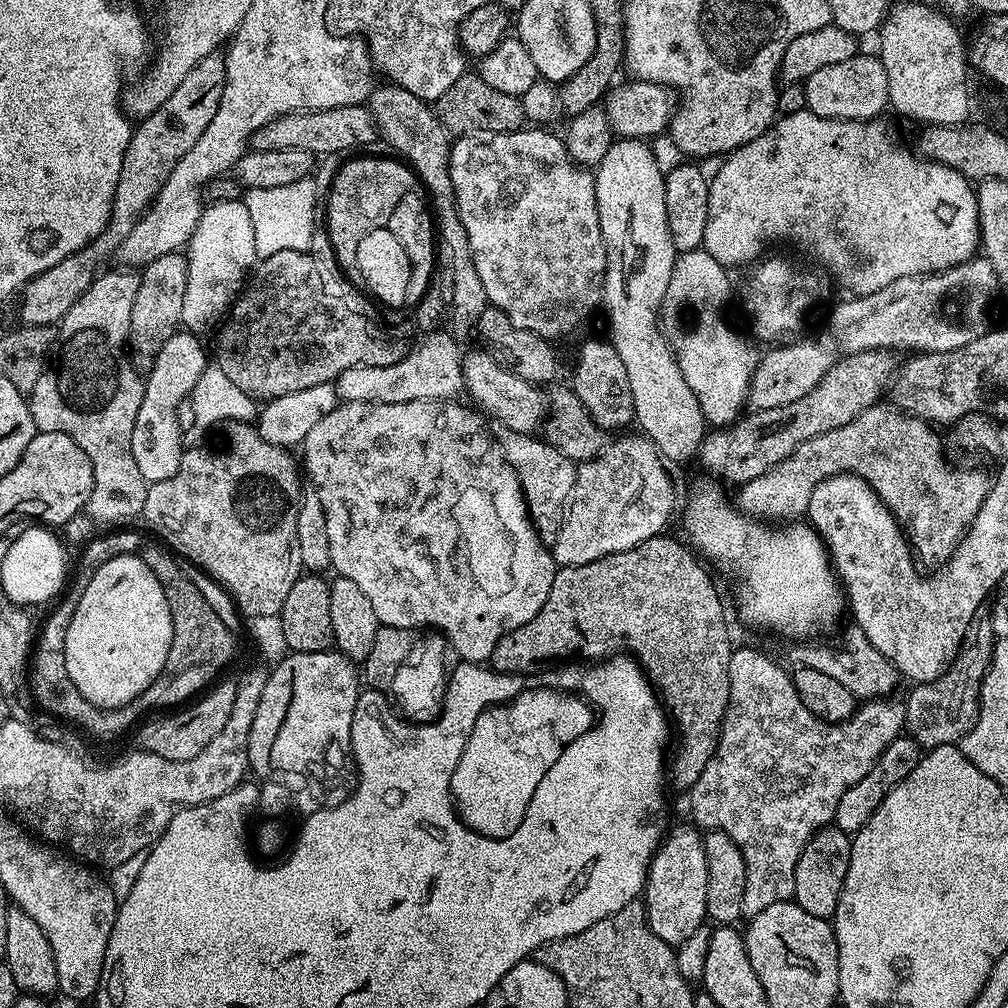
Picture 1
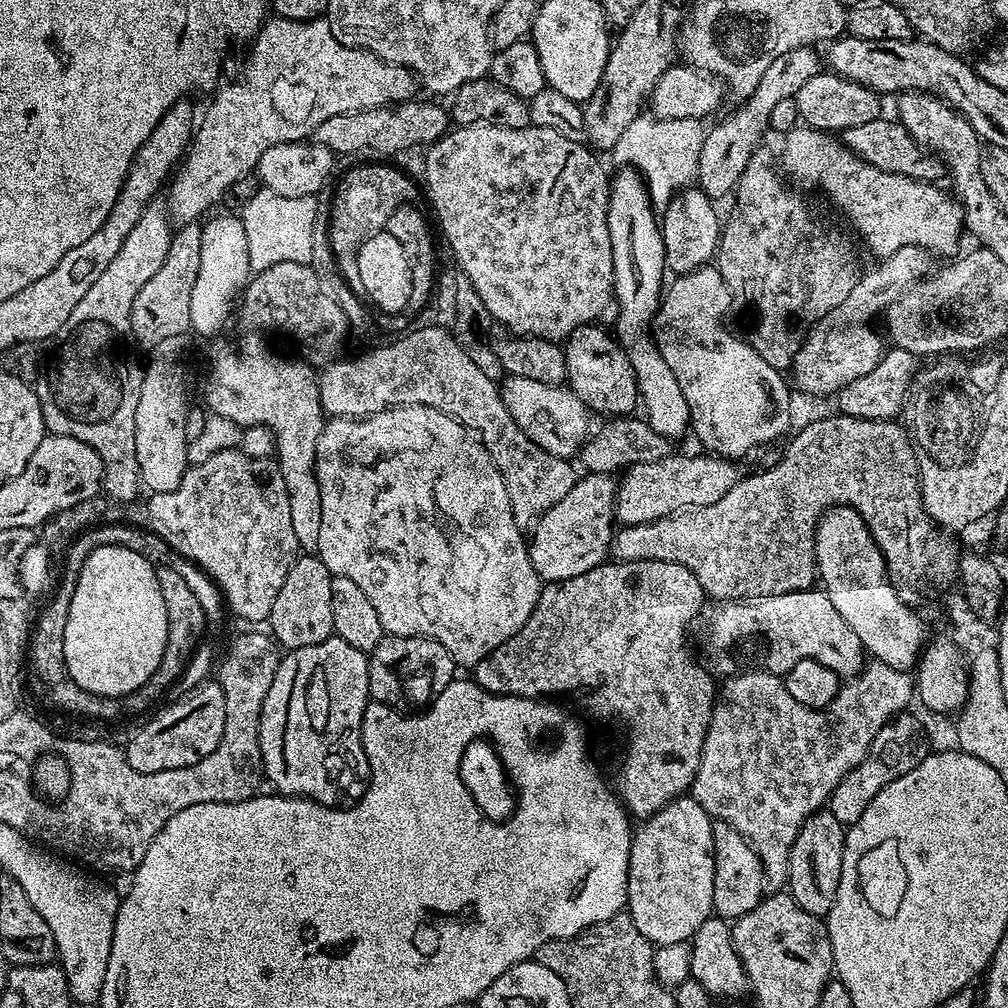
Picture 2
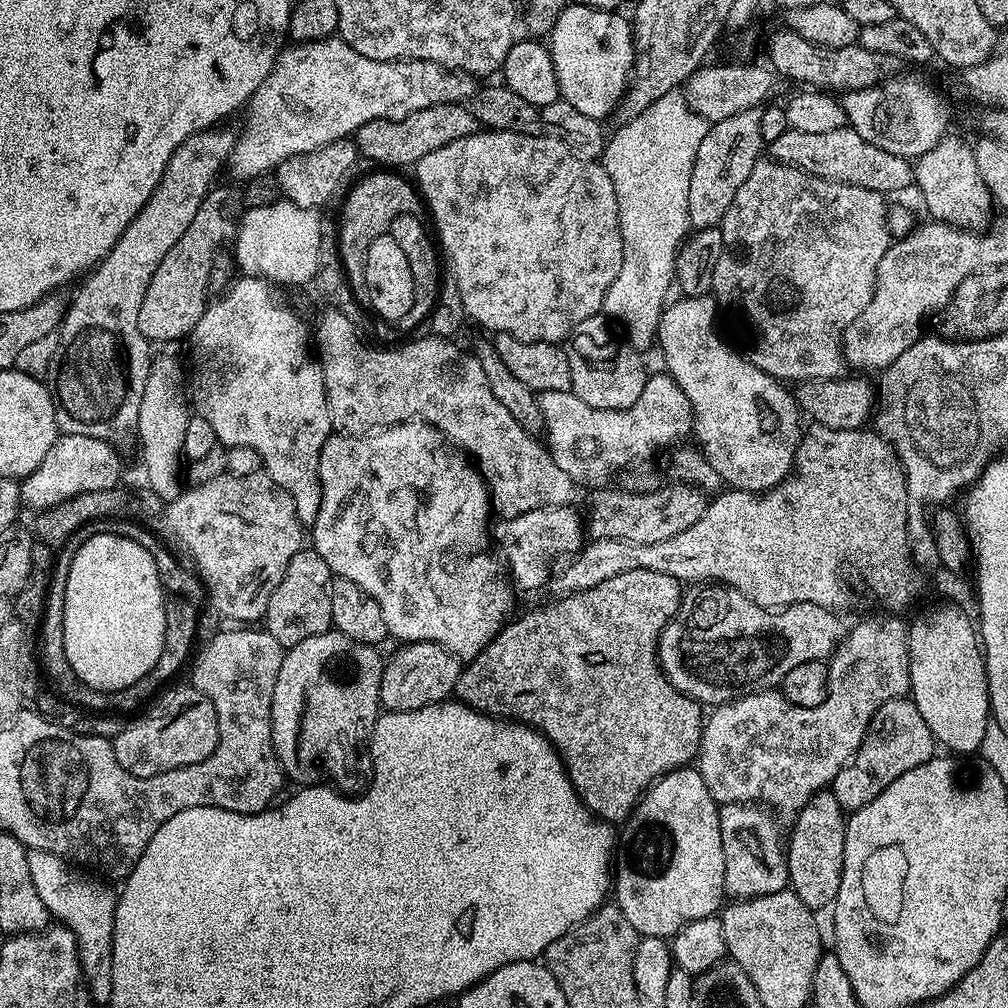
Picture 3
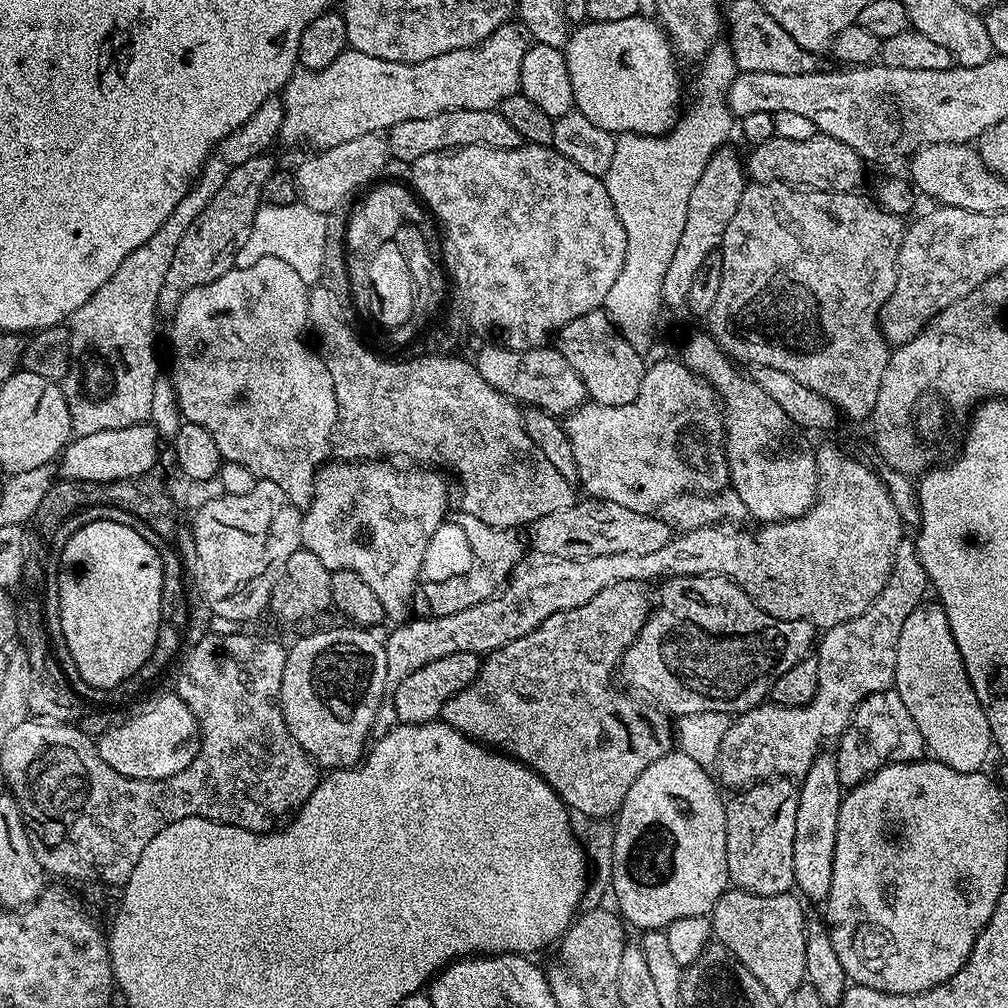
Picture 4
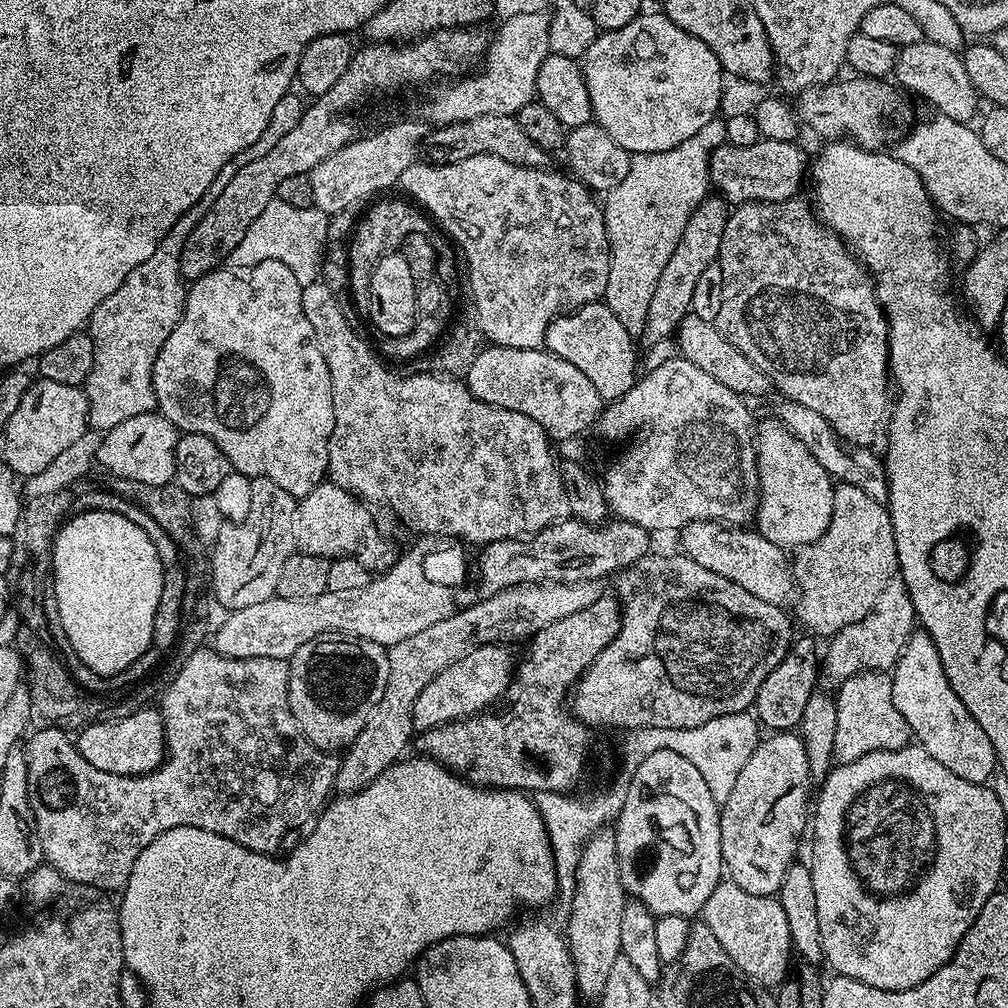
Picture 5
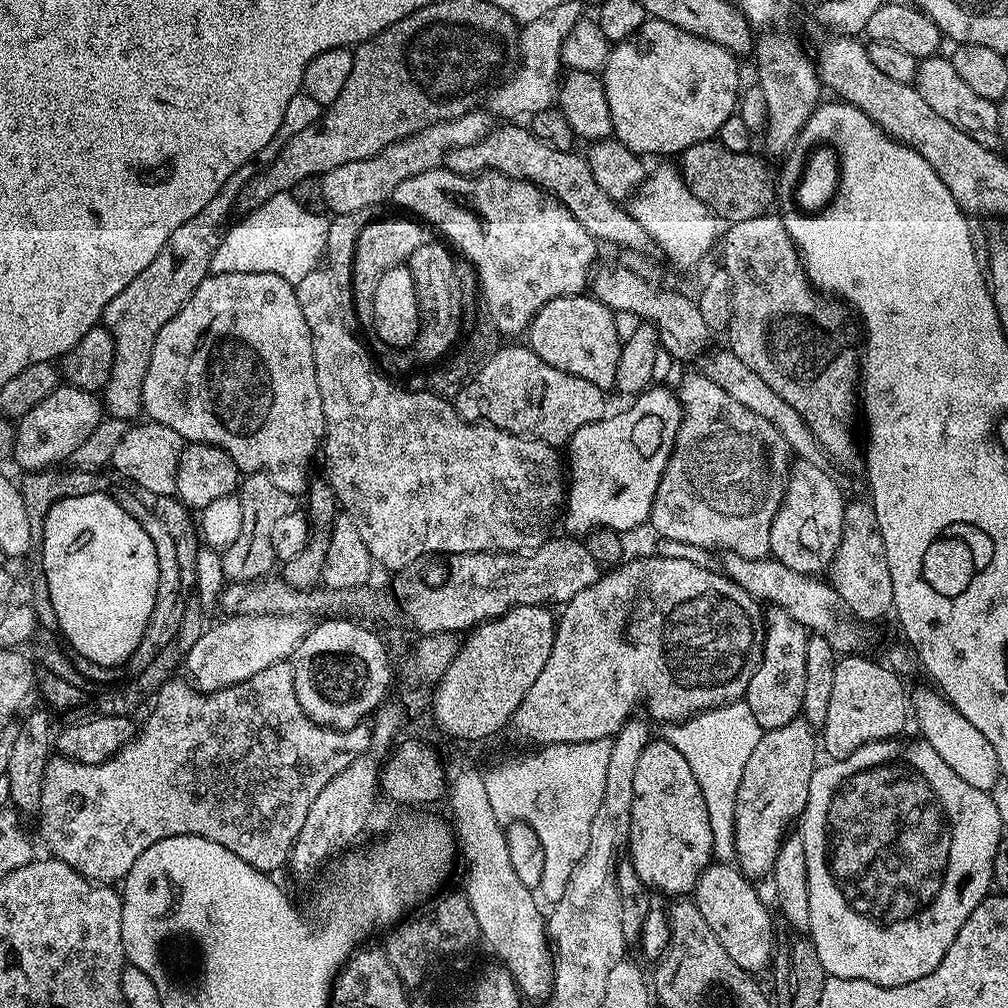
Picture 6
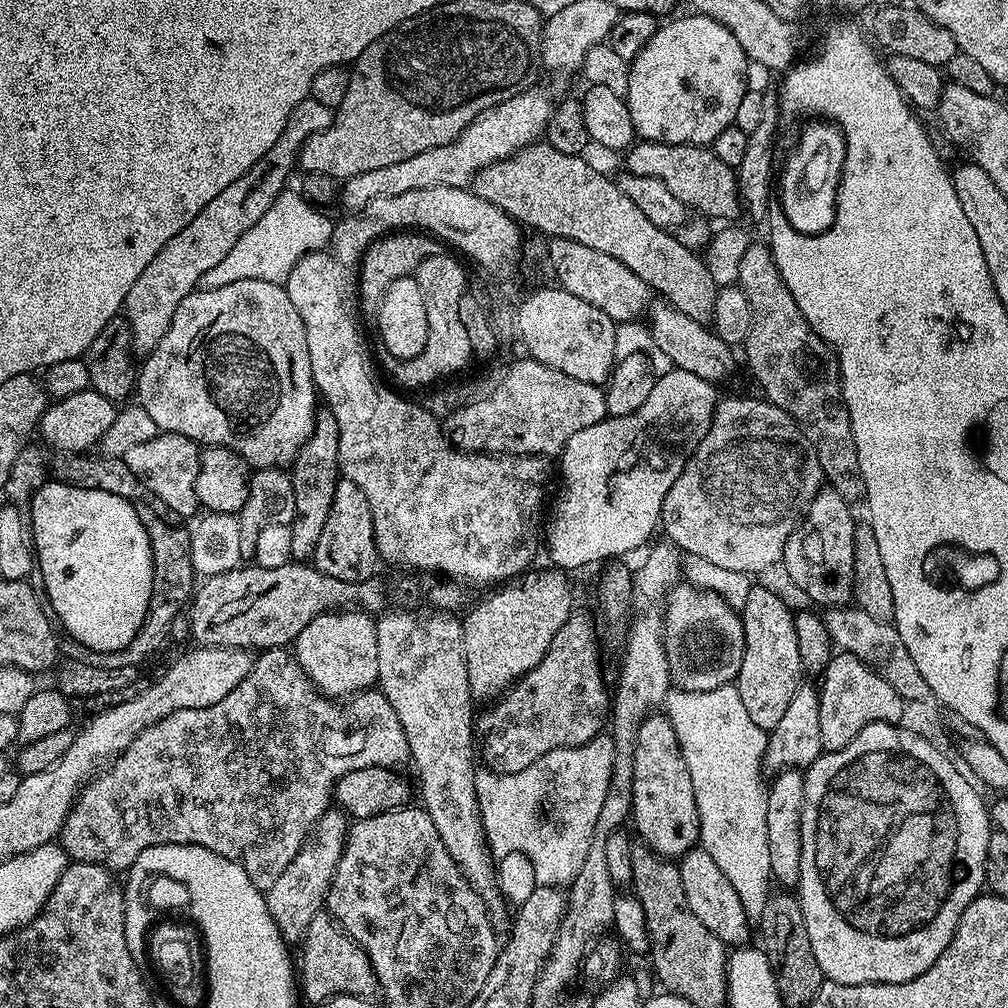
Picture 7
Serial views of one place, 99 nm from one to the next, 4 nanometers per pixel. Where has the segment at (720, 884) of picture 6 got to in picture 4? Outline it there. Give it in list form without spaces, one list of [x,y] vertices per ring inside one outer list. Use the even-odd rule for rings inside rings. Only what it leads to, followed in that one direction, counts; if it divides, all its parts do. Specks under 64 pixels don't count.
[[[729,890],[720,895],[710,913],[713,937],[729,956],[746,966],[746,970],[762,982],[777,1002],[788,1000],[806,980],[808,920],[803,906],[795,895],[786,892],[777,896],[755,896],[753,892]]]

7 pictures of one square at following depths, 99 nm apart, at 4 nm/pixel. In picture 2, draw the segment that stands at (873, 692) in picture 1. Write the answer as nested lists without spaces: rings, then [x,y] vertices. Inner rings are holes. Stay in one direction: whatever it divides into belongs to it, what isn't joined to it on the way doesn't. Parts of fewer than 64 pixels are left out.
[[[823,590],[741,598],[721,603],[717,608],[720,609],[713,614],[708,628],[709,650],[745,660],[745,665],[753,669],[783,674],[794,662],[813,660],[830,666],[836,676],[851,678],[866,667],[866,653],[858,634],[846,626],[842,614],[834,610],[834,602]]]

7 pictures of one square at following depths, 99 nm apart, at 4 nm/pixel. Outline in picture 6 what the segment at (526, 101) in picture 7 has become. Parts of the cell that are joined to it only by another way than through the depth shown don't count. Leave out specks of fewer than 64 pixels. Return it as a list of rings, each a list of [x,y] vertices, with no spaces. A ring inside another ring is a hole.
[[[473,110],[453,120],[443,120],[405,140],[386,146],[370,158],[358,162],[345,162],[343,166],[334,166],[334,170],[319,177],[325,209],[332,214],[354,214],[354,210],[375,209],[376,204],[387,201],[414,174],[429,172],[431,168],[441,167],[450,150],[470,146],[487,136],[494,127],[494,120],[487,111]],[[481,111],[481,112],[480,112]]]

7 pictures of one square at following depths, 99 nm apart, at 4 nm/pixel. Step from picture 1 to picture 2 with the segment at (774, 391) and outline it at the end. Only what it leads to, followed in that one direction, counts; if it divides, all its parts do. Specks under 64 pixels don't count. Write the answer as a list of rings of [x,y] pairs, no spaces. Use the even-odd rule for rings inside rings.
[[[902,246],[902,250],[894,250],[894,254],[881,259],[877,268],[869,272],[861,271],[856,278],[854,290],[846,294],[843,302],[838,302],[830,314],[823,316],[812,325],[811,331],[804,339],[804,345],[792,360],[791,379],[804,392],[812,396],[831,397],[842,386],[854,382],[854,378],[862,378],[862,374],[870,374],[874,366],[883,358],[886,351],[886,340],[876,333],[872,323],[876,315],[883,313],[898,299],[907,288],[933,271],[933,257],[924,249],[916,246]]]

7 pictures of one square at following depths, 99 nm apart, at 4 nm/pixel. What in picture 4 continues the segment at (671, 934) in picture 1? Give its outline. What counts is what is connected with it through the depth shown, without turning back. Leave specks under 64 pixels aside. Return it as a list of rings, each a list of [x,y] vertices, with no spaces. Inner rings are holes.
[[[679,750],[668,752],[658,762],[650,762],[634,778],[634,786],[626,790],[626,798],[614,820],[616,833],[610,863],[615,907],[631,927],[633,924],[639,930],[664,930],[678,918],[708,916],[720,895],[729,891],[726,800],[719,791],[713,773]]]

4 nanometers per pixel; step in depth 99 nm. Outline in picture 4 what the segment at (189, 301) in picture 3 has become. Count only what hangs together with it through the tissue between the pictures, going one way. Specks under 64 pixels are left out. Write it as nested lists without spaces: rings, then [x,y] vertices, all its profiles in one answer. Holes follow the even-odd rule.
[[[271,155],[255,156],[250,162],[242,162],[222,182],[222,190],[210,198],[206,210],[194,218],[190,230],[182,234],[182,242],[178,242],[178,250],[174,250],[174,259],[170,262],[170,270],[166,270],[164,285],[160,291],[159,307],[171,309],[180,303],[185,292],[200,284],[209,284],[222,274],[236,267],[238,250],[250,238],[250,230],[254,226],[256,212],[262,207],[262,184],[271,177],[274,171]]]

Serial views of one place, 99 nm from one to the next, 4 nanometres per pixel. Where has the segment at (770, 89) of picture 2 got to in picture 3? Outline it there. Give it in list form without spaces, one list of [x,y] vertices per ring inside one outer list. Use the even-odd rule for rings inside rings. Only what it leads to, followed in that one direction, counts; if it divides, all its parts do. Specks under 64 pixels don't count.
[[[751,108],[742,114],[715,121],[709,127],[702,146],[694,158],[694,170],[690,174],[690,198],[688,199],[688,223],[693,229],[715,228],[724,219],[734,194],[742,182],[750,178],[750,170],[762,159],[766,145],[762,138],[760,112]]]

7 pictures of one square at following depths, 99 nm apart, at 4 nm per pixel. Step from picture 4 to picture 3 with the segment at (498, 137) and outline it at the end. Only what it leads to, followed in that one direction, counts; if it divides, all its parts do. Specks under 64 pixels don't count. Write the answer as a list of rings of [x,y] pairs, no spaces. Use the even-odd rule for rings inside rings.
[[[463,103],[435,104],[426,106],[426,110],[418,110],[406,114],[401,120],[371,120],[366,122],[354,134],[354,143],[359,155],[373,160],[373,165],[387,166],[392,170],[404,170],[407,166],[414,166],[426,154],[439,150],[442,146],[450,146],[450,142],[458,142],[458,138],[466,138],[470,134],[481,131],[481,124],[477,122],[471,107]]]

